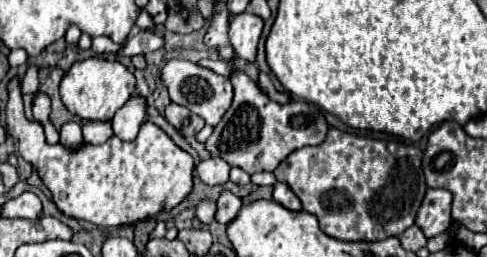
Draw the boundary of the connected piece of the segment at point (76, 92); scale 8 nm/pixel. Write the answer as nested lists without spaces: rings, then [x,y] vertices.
[[[91,57],[75,63],[61,81],[61,99],[69,113],[83,121],[111,121],[115,111],[121,109],[135,91],[135,75],[119,61]]]

